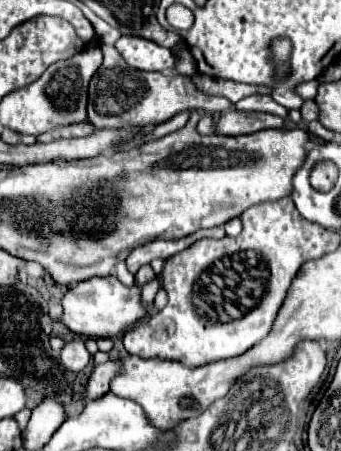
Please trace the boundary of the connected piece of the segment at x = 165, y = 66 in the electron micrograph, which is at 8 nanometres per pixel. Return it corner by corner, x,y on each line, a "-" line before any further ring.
122,35
115,47
131,68
160,72
174,69
175,56
167,48
161,48
159,44
145,38

